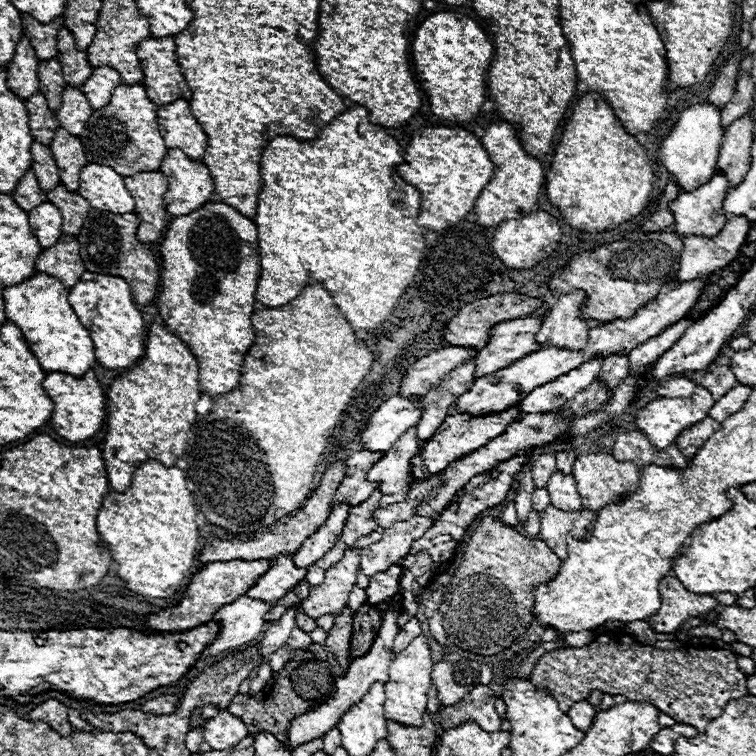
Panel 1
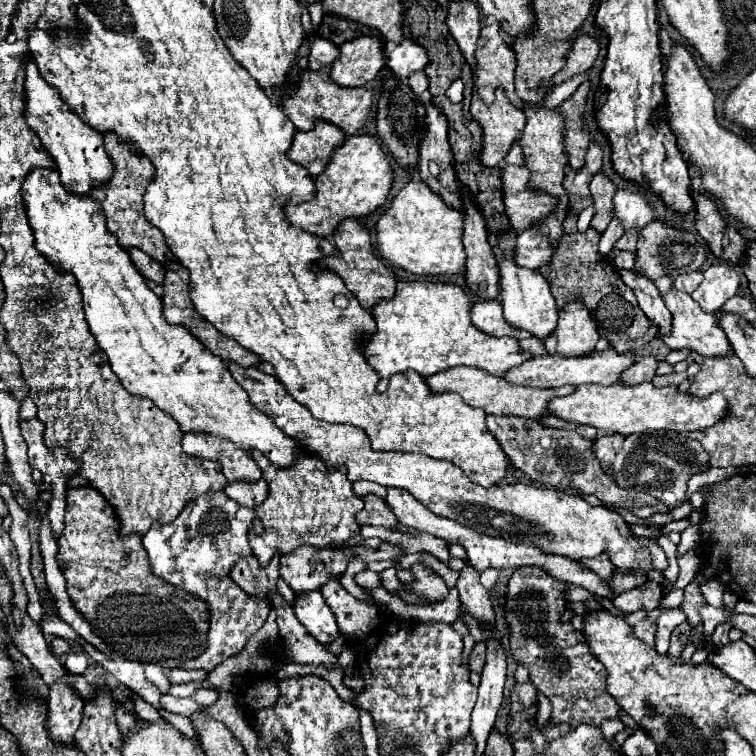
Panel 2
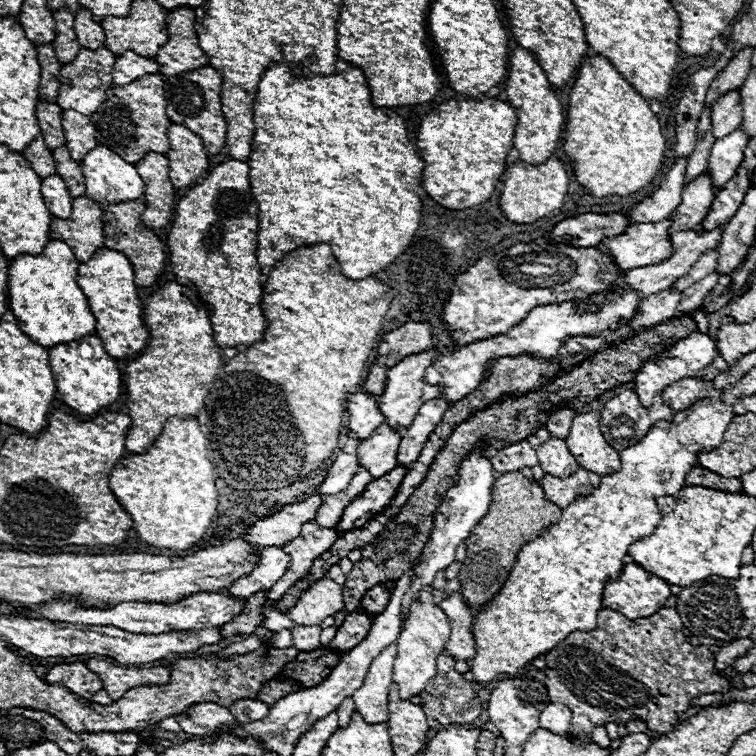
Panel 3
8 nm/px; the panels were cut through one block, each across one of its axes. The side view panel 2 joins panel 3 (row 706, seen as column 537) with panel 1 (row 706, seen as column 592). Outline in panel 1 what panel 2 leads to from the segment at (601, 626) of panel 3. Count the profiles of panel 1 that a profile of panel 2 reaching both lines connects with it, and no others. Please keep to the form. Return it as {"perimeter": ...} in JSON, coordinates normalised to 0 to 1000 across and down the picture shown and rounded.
{"perimeter":[[[799,836],[770,857],[735,857],[722,862],[709,878],[701,902],[720,910],[743,942],[770,929],[783,913],[823,918],[833,929],[860,929],[876,944],[889,947],[899,958],[913,958],[923,968],[955,944],[960,929],[987,921],[987,894],[976,886],[974,870],[958,858],[902,856],[873,860],[852,854],[831,839]]]}

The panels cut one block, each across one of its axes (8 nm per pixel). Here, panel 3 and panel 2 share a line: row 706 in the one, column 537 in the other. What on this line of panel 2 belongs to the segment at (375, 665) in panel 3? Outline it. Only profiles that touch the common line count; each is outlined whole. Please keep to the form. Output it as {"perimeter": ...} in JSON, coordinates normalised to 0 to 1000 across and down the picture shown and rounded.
{"perimeter":[[[810,460],[799,463],[799,466],[783,466],[775,468],[770,474],[746,474],[743,468],[722,468],[722,471],[706,471],[704,476],[672,489],[672,495],[667,497],[672,505],[677,508],[688,508],[688,511],[706,511],[706,513],[738,513],[746,508],[815,508],[820,505],[820,495],[825,489],[831,489],[841,476],[839,476],[841,466],[825,466],[817,468]]]}

